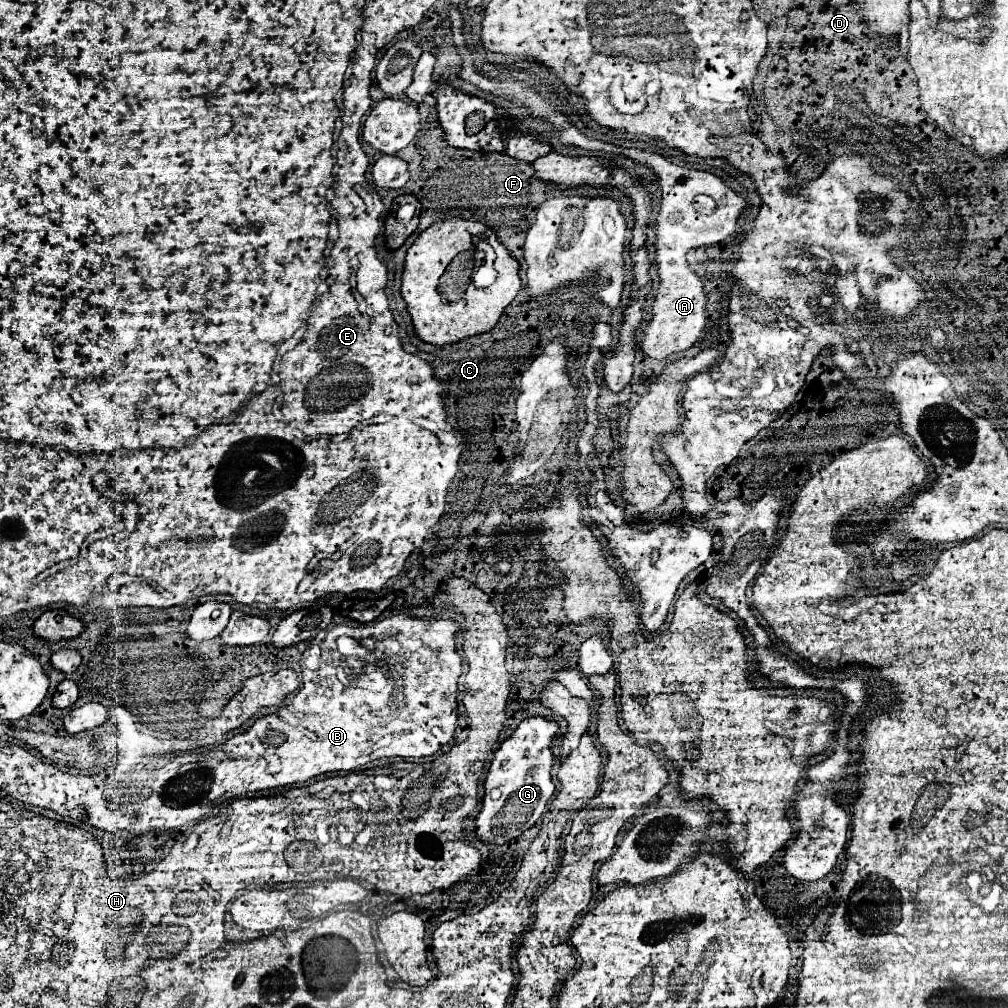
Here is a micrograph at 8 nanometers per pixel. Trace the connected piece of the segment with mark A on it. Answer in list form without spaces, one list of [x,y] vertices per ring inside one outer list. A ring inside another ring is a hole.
[[[536,98],[534,104],[530,100],[524,100],[522,104],[528,104],[532,108],[532,116],[540,116],[540,118],[552,122],[560,130],[562,142],[566,146],[580,146],[584,150],[604,150],[604,152],[612,152],[612,154],[626,154],[628,158],[634,158],[638,164],[648,164],[652,168],[652,172],[658,176],[658,182],[662,186],[662,202],[658,206],[658,218],[654,224],[654,234],[656,234],[654,246],[656,246],[656,264],[658,264],[660,284],[658,284],[658,290],[656,290],[654,302],[652,302],[652,320],[640,336],[640,346],[646,356],[658,358],[658,360],[694,346],[706,328],[708,316],[706,316],[704,280],[698,278],[698,274],[688,268],[686,252],[690,250],[690,246],[716,244],[716,242],[724,242],[726,238],[734,236],[736,228],[738,228],[738,218],[746,210],[746,200],[740,194],[736,194],[732,188],[728,188],[726,182],[712,172],[676,166],[670,160],[666,160],[664,156],[654,154],[648,148],[622,148],[616,144],[588,138],[586,134],[582,134],[582,130],[578,126],[568,122],[568,116],[564,112],[558,112],[558,108],[552,106],[552,102],[548,98],[544,98],[544,100]],[[696,194],[708,194],[708,196],[696,196]],[[692,200],[694,200],[694,208],[700,214],[692,208]]]

